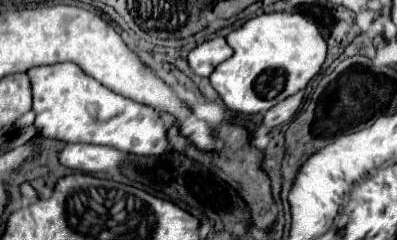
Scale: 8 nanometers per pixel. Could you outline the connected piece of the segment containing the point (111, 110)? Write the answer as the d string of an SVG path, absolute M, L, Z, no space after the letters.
M76 63L42 65L26 75L32 85L32 109L36 113L34 127L42 137L64 143L108 145L134 155L166 153L166 119L150 105L116 95L94 77L86 75Z

